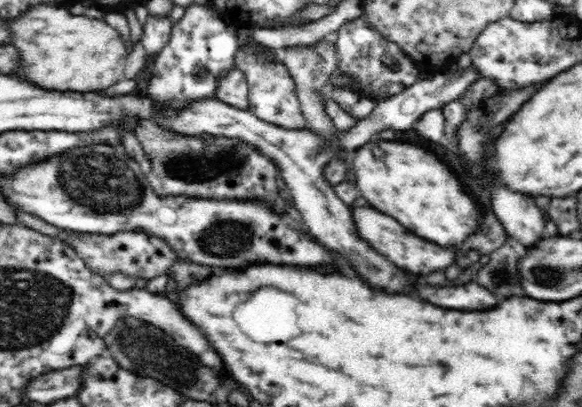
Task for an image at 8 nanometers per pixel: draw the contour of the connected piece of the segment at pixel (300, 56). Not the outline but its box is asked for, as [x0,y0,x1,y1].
[277,38,337,135]

